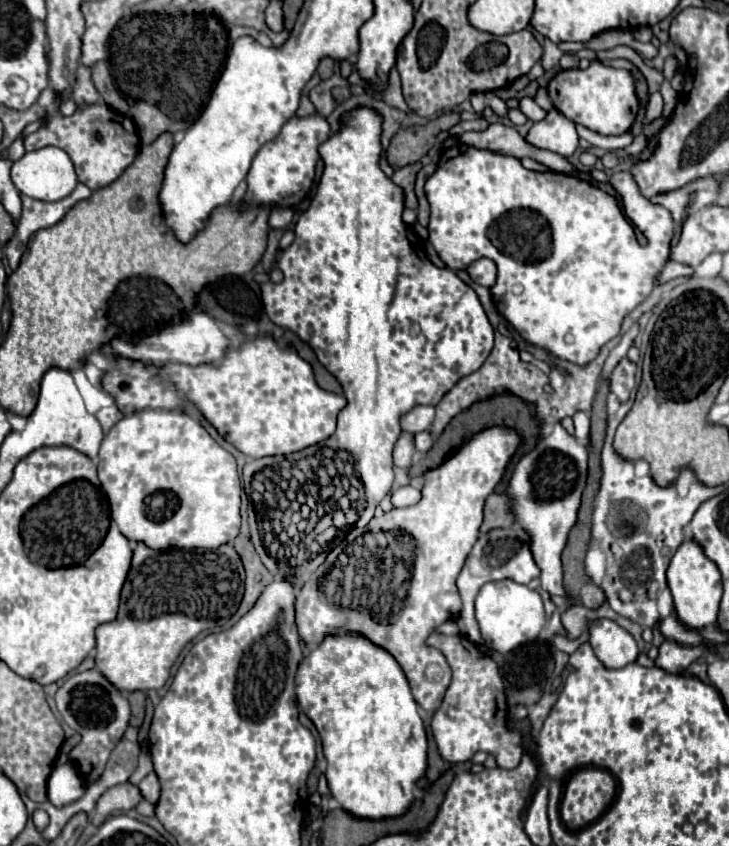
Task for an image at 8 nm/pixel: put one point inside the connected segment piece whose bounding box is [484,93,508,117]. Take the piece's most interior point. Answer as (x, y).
(496, 104)

